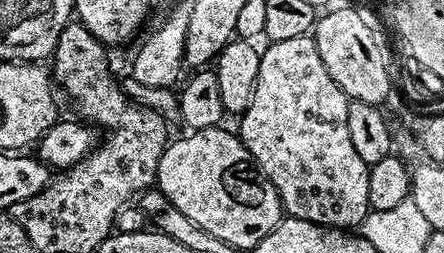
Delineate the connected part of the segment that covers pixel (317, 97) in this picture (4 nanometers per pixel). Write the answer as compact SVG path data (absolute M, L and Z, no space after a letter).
M312 37L269 42L266 47L261 50L259 76L255 80L251 104L239 118L242 144L251 152L261 175L271 180L275 192L279 192L282 211L288 217L334 228L360 227L370 211L367 200L370 166L359 160L351 145L347 129L347 108L351 99L335 80L331 80L331 72L327 72L327 64L323 64L323 56L319 56L319 48Z

